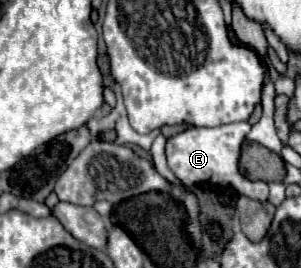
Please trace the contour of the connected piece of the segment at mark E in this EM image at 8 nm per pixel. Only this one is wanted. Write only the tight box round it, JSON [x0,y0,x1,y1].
[166,122,268,202]

